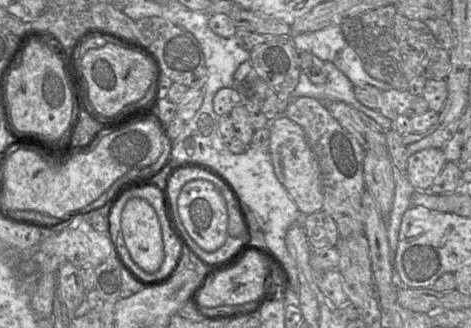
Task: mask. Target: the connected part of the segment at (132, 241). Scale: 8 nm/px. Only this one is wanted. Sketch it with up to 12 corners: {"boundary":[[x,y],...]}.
{"boundary":[[142,198],[129,199],[121,232],[133,261],[156,273],[161,224]]}

